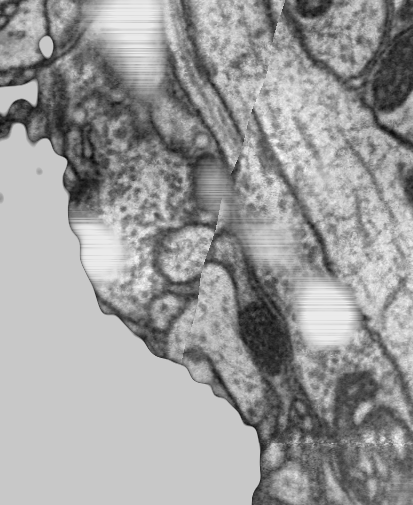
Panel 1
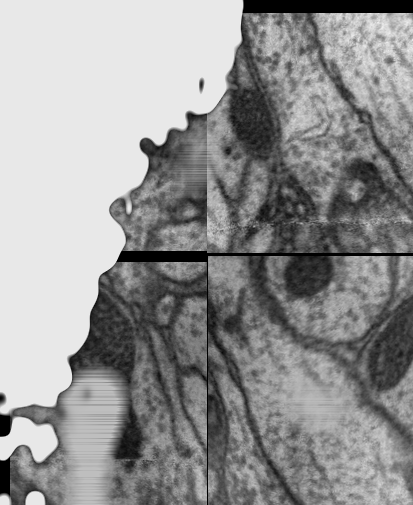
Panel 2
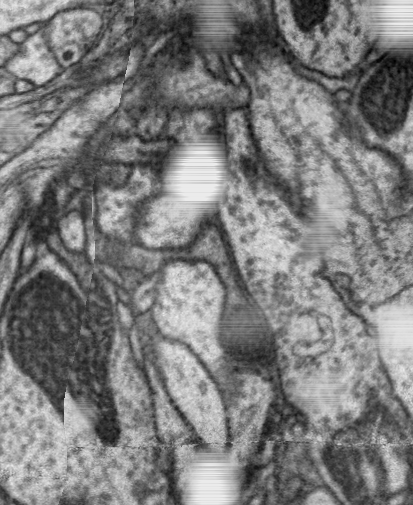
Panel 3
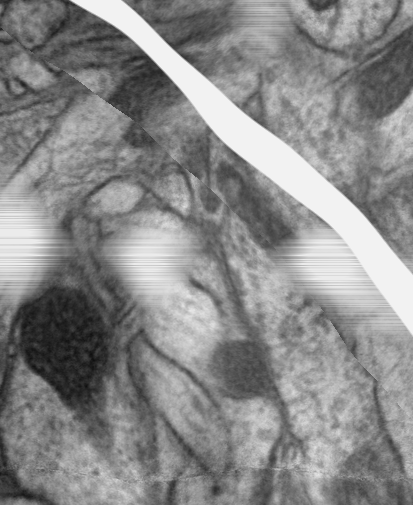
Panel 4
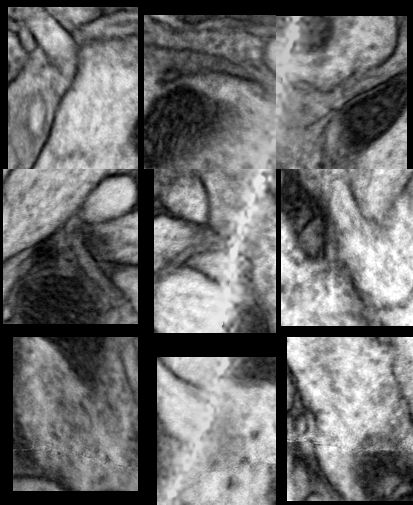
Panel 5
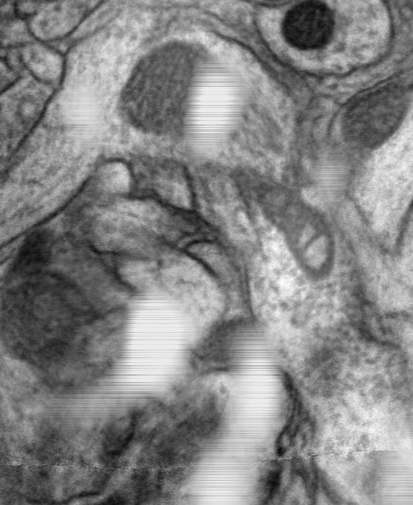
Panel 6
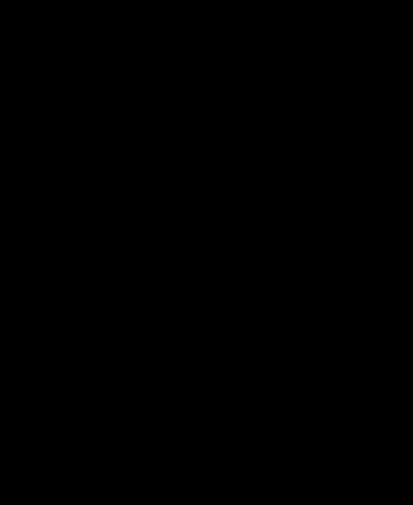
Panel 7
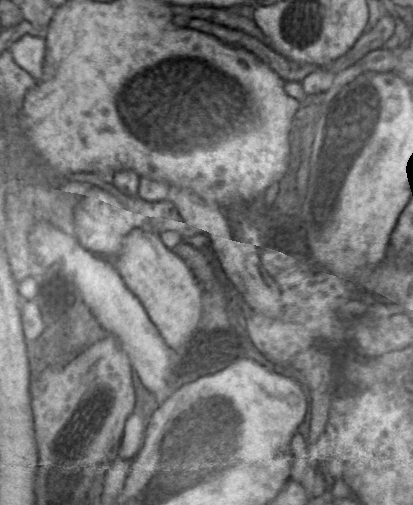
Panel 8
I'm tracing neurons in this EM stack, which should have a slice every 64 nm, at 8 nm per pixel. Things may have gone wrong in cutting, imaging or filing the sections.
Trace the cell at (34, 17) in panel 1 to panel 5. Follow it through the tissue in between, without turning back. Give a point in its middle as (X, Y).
(56, 42)

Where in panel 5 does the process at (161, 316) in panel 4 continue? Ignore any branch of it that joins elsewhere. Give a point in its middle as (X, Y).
(190, 314)

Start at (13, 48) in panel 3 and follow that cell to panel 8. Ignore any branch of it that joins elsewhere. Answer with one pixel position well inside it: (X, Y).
(11, 17)

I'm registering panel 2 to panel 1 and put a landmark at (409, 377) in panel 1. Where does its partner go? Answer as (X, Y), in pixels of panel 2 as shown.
(405, 159)

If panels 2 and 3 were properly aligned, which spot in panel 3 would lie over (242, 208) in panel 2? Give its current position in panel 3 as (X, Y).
(243, 424)

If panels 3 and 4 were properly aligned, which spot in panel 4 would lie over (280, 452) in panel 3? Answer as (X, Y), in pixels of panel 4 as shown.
(285, 480)

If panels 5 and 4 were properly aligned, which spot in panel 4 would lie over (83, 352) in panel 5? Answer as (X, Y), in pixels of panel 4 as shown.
(76, 380)

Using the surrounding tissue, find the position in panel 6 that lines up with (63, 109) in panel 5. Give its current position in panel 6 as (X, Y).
(53, 102)

